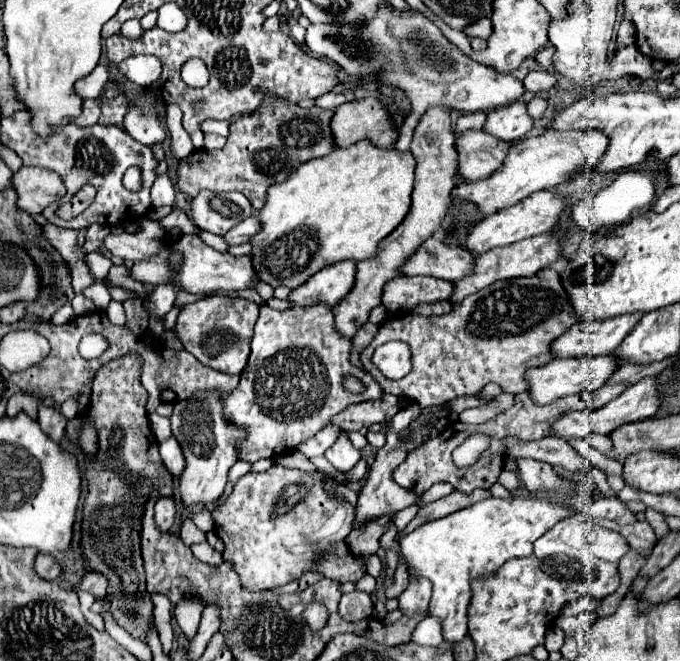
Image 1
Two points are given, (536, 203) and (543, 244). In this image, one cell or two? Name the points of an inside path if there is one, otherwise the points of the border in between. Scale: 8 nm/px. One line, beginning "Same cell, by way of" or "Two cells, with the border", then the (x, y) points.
Two cells, with the border (474, 256), (481, 255), (496, 247), (512, 245), (512, 243), (517, 243), (530, 237), (537, 237), (549, 232), (552, 233)

